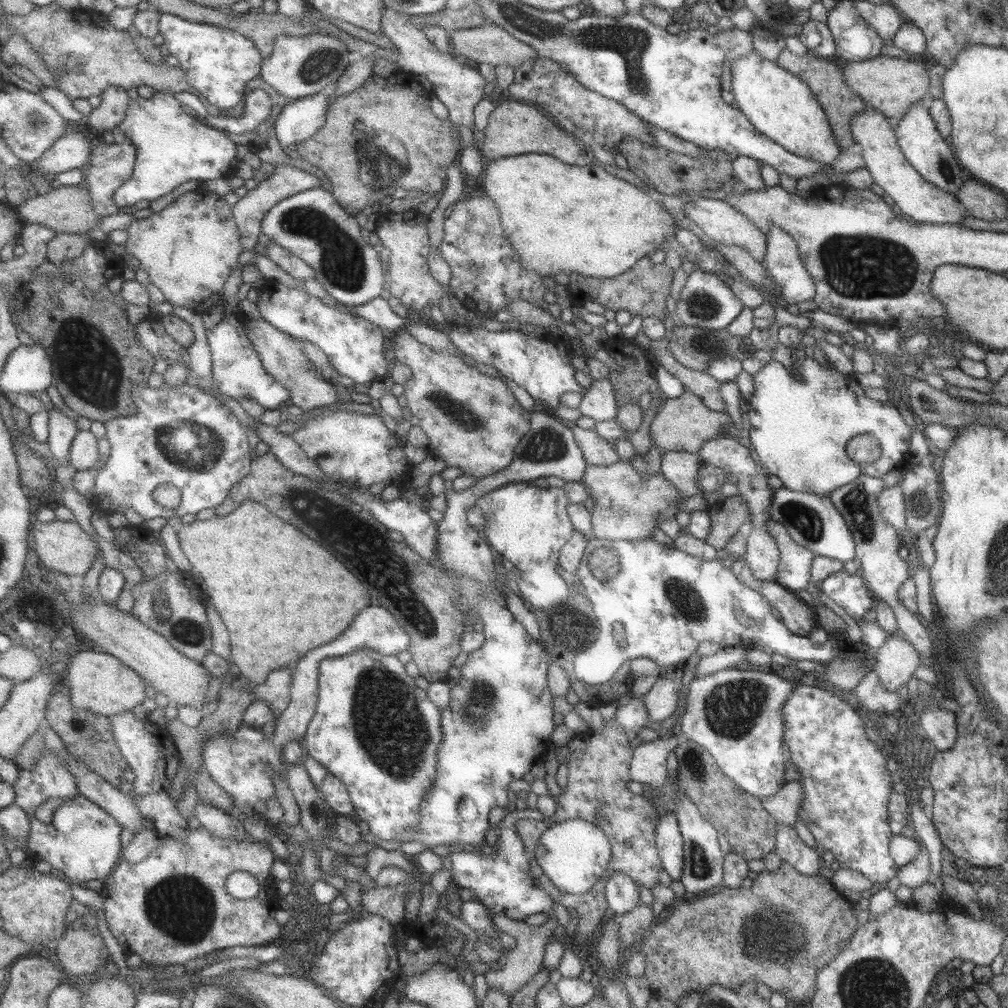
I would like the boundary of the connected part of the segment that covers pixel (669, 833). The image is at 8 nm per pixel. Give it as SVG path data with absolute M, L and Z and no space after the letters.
M666 814L657 817L655 848L663 870L672 880L678 880L682 872L683 840L675 815Z

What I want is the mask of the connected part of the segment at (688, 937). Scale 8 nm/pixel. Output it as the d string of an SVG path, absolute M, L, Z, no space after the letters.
M781 861L781 865L775 871L768 872L763 869L757 873L757 878L753 880L750 888L724 887L713 896L699 897L693 902L677 904L667 918L656 920L651 925L636 952L645 956L643 975L649 982L653 996L669 1000L675 1005L678 1004L679 998L685 998L689 992L702 991L711 985L736 990L747 978L747 955L759 964L773 962L781 968L791 968L789 980L793 980L801 992L797 992L797 996L786 998L799 1005L806 998L811 1000L816 989L817 973L843 950L857 928L857 921L850 907L851 904L832 886L829 879L819 875L801 875L788 863Z

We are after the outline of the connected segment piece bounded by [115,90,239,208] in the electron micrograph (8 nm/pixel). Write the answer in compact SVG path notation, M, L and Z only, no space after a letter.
M158 91L151 98L139 95L132 100L128 115L119 128L137 147L138 154L132 178L116 193L116 204L123 208L153 202L189 180L226 178L239 162L237 144L221 129L198 118L173 92Z

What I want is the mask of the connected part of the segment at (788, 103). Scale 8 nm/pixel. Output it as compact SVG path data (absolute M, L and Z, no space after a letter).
M759 47L747 54L744 58L737 58L731 62L731 90L739 110L747 117L751 126L773 140L775 144L785 148L791 154L811 159L827 165L833 164L833 161L839 157L840 148L837 146L837 140L831 132L828 120L817 102L816 96L810 91L810 88L797 76L791 72L785 71L777 66L776 62L765 60Z

